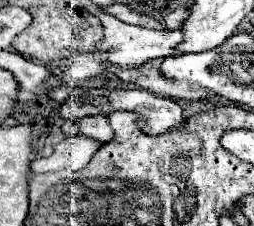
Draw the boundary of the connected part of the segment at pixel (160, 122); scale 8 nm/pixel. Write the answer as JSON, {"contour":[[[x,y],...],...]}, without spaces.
{"contour":[[[112,90],[108,98],[116,110],[134,112],[146,118],[140,120],[140,128],[154,136],[182,122],[182,108],[178,102],[162,94],[152,94],[148,90]]]}

